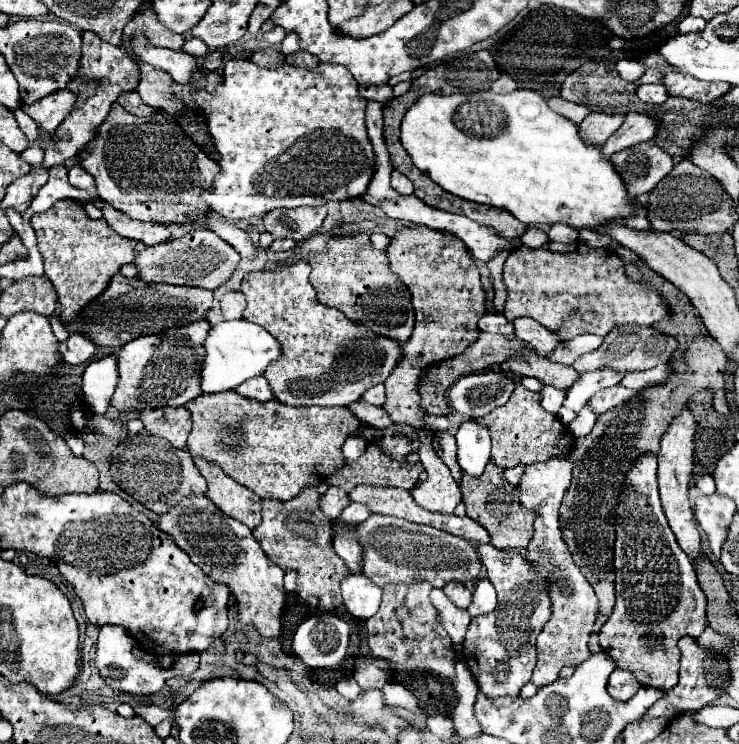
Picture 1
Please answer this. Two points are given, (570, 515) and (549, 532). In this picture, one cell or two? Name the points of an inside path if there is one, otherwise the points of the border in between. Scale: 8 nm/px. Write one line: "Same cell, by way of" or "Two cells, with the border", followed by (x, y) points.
Two cells, with the border (573, 461), (572, 481), (563, 497), (558, 518), (560, 528), (562, 529), (563, 541), (567, 544), (575, 565), (579, 567), (584, 575)

